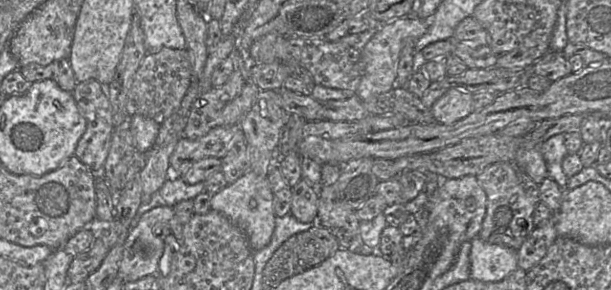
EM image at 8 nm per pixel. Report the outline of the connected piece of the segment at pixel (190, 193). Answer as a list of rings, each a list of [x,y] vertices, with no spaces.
[[[170,175],[161,188],[153,195],[142,196],[142,203],[131,221],[131,229],[138,224],[141,216],[145,212],[160,206],[173,207],[183,200],[193,200],[202,192],[205,192],[204,182],[190,185],[186,183],[181,176]]]

